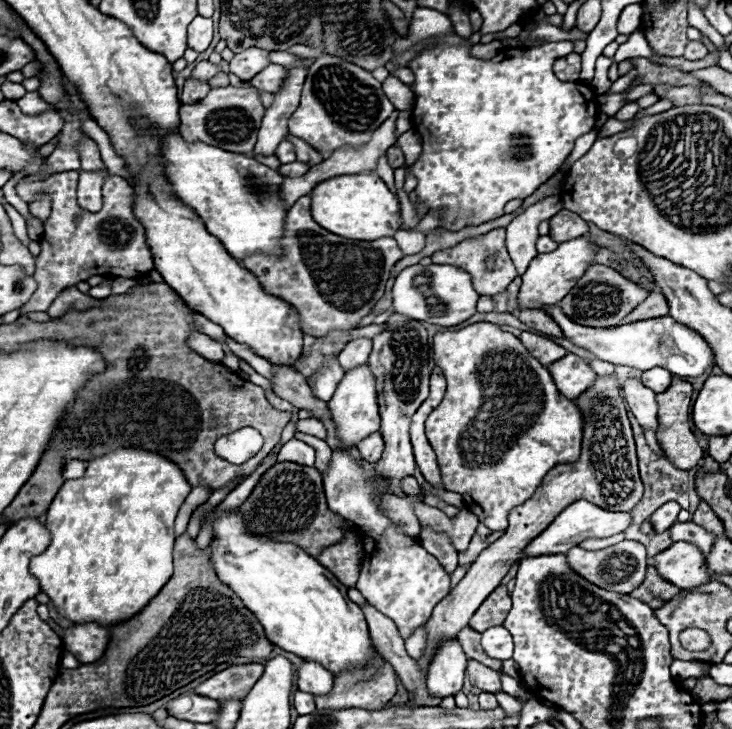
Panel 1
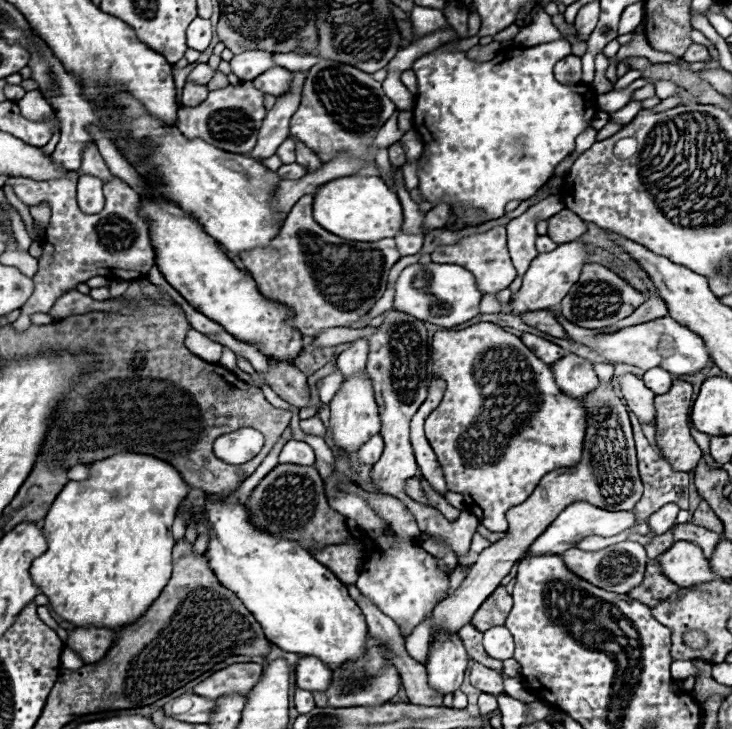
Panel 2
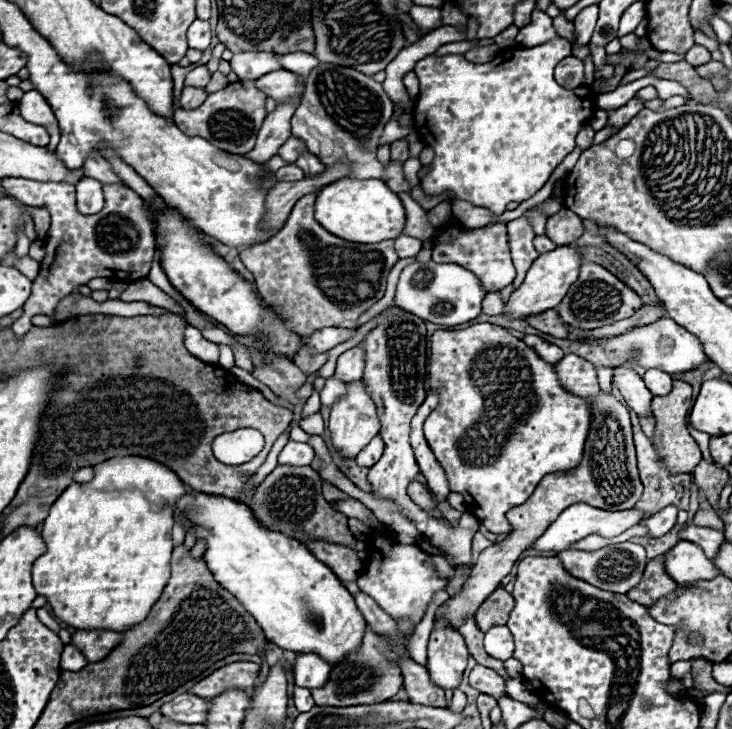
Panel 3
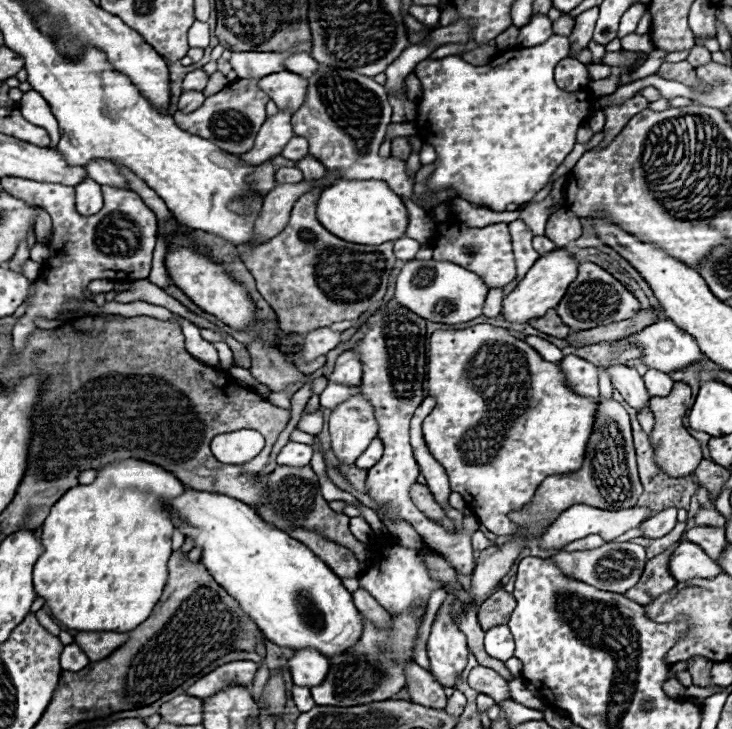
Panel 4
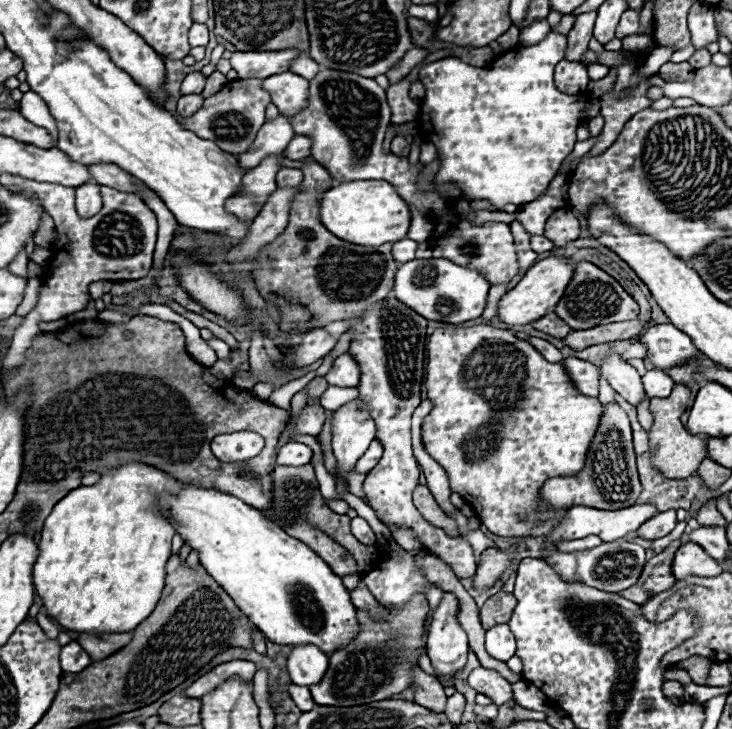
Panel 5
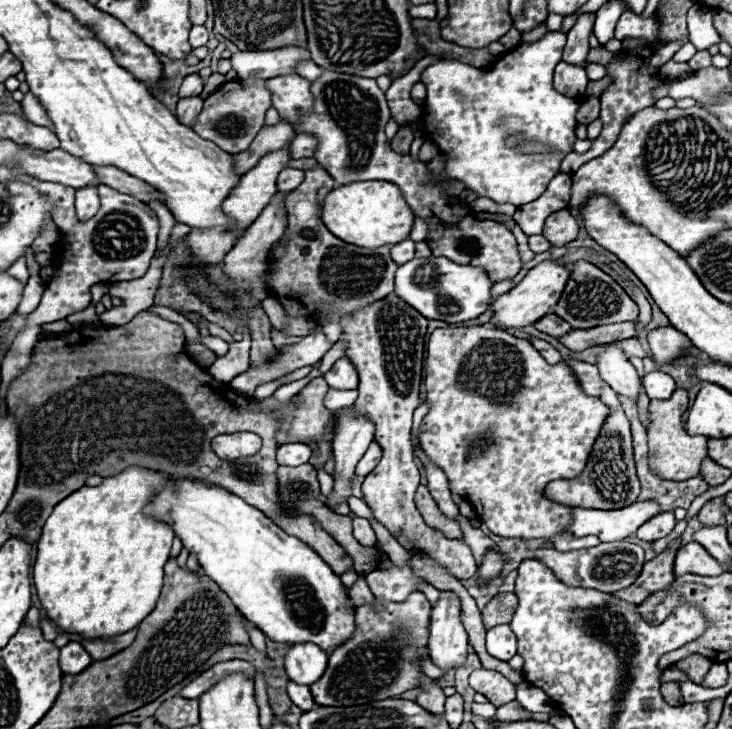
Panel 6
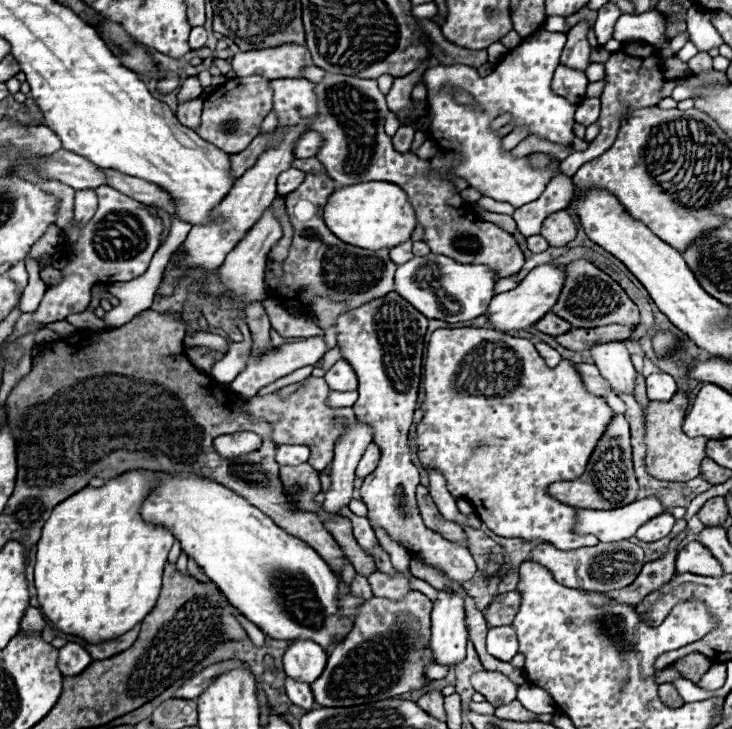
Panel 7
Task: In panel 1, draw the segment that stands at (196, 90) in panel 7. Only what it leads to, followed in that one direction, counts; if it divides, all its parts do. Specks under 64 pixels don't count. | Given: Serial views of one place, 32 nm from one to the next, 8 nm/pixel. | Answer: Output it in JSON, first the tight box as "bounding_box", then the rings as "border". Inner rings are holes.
{"bounding_box":[192,60,222,80],"border":[[[202,60],[196,64],[194,72],[192,72],[192,78],[198,78],[198,80],[210,80],[214,78],[218,72],[222,72],[220,64],[212,64],[210,60]]]}

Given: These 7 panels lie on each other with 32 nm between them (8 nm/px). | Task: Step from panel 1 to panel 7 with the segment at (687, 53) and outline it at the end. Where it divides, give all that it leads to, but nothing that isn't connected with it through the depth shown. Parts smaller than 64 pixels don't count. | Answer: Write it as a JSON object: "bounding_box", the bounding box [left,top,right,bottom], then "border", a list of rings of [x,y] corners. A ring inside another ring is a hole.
{"bounding_box":[688,52,712,74],"border":[[[698,52],[694,58],[688,60],[688,68],[692,74],[700,74],[712,68],[712,58],[708,56],[708,52]]]}

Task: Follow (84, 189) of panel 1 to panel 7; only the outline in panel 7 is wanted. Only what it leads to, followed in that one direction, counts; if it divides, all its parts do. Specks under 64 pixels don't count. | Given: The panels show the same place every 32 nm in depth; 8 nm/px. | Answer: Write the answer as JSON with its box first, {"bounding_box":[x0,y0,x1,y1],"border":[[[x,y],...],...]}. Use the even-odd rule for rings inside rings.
{"bounding_box":[74,190,98,224],"border":[[[76,190],[76,208],[74,220],[76,224],[86,224],[98,210],[98,196],[96,190]]]}

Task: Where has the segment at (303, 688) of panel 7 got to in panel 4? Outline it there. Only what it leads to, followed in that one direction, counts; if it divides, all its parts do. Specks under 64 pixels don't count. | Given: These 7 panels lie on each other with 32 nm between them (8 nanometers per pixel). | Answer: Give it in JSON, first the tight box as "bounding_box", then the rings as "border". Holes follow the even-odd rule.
{"bounding_box":[292,686,316,712],"border":[[[292,686],[292,700],[296,702],[300,712],[308,712],[308,710],[312,710],[316,706],[316,704],[312,704],[310,690],[304,688],[304,686]]]}

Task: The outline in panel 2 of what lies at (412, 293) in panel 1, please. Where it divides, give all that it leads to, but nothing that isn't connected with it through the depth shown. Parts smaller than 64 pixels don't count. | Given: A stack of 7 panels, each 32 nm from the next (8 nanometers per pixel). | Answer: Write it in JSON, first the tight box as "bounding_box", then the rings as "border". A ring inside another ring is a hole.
{"bounding_box":[394,264,482,328],"border":[[[412,264],[404,268],[396,280],[394,308],[408,316],[416,316],[418,320],[452,328],[462,322],[468,322],[478,314],[480,298],[482,292],[478,292],[476,280],[468,270],[456,264]]]}

